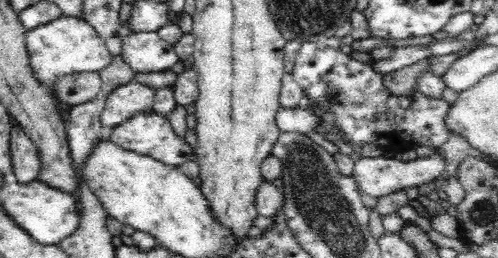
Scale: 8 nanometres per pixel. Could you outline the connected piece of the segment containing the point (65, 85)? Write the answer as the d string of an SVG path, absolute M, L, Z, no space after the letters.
M98 72L70 73L58 77L53 84L55 95L64 102L74 106L94 99L102 87Z

